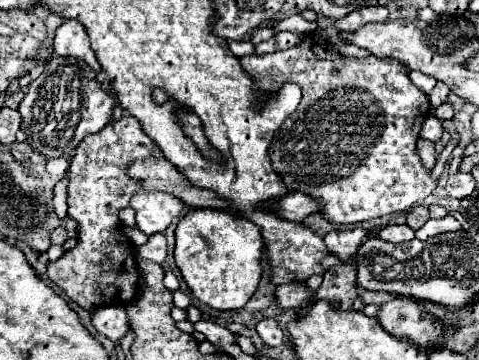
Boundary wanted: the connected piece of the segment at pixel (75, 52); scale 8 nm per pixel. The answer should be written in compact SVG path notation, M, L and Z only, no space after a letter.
M64 20L58 28L56 28L56 36L54 36L54 50L58 56L68 56L68 58L78 58L84 60L86 64L90 64L96 72L100 72L100 64L96 60L96 54L90 46L90 38L88 32L84 30L84 26L76 20Z

